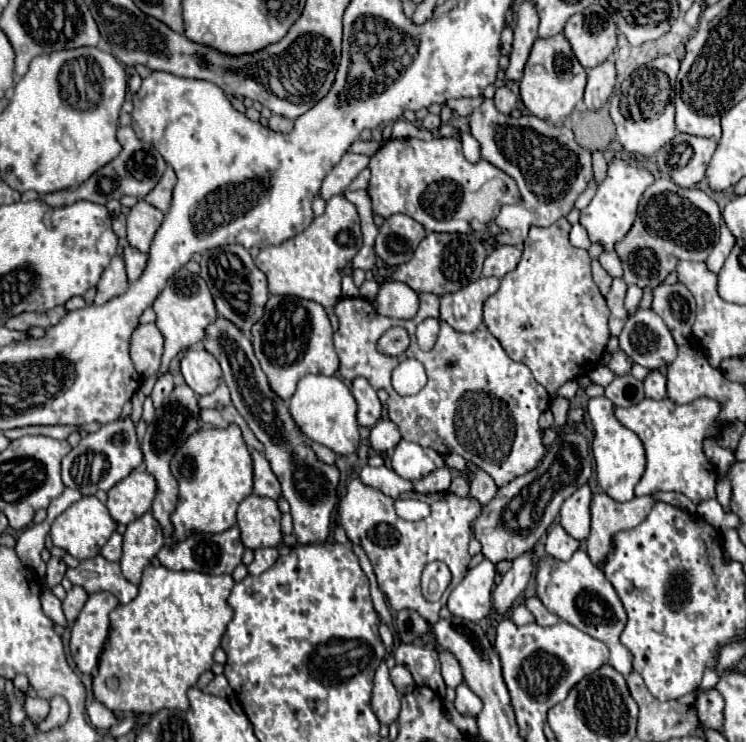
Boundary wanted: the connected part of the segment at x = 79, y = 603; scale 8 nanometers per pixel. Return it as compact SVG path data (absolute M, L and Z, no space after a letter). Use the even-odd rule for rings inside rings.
M73 586L67 592L67 598L63 600L63 612L65 612L65 618L67 618L69 624L75 622L75 618L81 612L81 608L85 606L85 600L87 598L89 598L89 594L81 586Z

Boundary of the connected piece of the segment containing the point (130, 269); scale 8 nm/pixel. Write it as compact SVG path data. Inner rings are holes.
M127 246L123 256L125 256L125 266L127 266L127 276L129 276L129 280L133 282L133 280L137 280L137 278L141 276L141 272L145 270L145 264L147 264L149 256L143 254L143 252L137 252L137 248L133 248L133 246Z

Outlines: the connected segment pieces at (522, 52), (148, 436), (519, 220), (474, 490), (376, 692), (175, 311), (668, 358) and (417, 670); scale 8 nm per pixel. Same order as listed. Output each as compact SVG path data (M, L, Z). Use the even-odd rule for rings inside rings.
M523 2L519 6L517 18L515 18L515 28L513 28L515 40L513 40L513 50L509 56L511 62L505 72L505 82L519 82L521 80L521 72L527 64L533 42L537 40L537 26L539 26L539 18L537 18L533 4Z
M179 382L175 386L175 390L165 398L165 404L161 404L161 408L155 410L155 418L151 420L151 424L147 426L147 432L143 436L143 442L141 442L141 450L143 450L143 456L145 456L145 470L155 478L157 482L157 496L153 500L153 506L151 506L151 512L153 516L157 518L157 522L163 526L163 532L165 536L171 536L171 522L169 522L169 516L177 504L177 480L175 476L171 474L171 458L175 456L177 448L189 438L193 436L193 432L199 432L201 430L201 418L199 418L199 396L185 384L185 382Z
M483 100L471 114L469 132L481 144L481 158L509 174L521 192L521 202L515 206L501 206L495 218L501 228L509 230L497 236L499 244L517 246L527 238L529 228L547 228L567 216L573 210L573 202L585 192L587 182L593 178L591 154L575 142L569 126L551 126L537 116L511 118L499 112L493 100Z
M467 462L469 464L469 468L475 472L475 478L471 480L471 496L473 498L477 498L481 504L487 504L493 496L495 496L495 492L497 492L497 484L493 482L493 478L489 476L489 474L485 474L483 470L479 470L479 468L475 468L471 462Z
M385 662L377 668L375 680L373 680L373 698L371 708L381 724L393 724L401 712L401 698L395 690L393 682L389 680L389 670Z
M181 268L173 278L167 280L165 288L163 288L161 294L157 296L157 300L153 302L153 310L155 310L155 314L157 314L155 324L157 324L157 328L161 330L163 338L165 338L165 352L163 352L163 366L160 367L159 372L141 383L140 390L146 396L150 396L157 378L167 372L169 362L171 362L181 350L187 350L187 348L199 344L201 338L203 338L205 326L217 318L215 304L213 304L213 296L211 296L211 292L209 292L205 280L203 280L199 274L189 272L187 268Z
M637 310L619 336L621 350L637 364L655 370L671 364L677 346L665 322L653 310Z
M412 643L401 644L395 650L395 660L397 664L403 664L409 668L418 687L427 684L429 674L433 670L433 692L437 692L439 696L445 696L445 682L441 676L441 664L435 650L431 652L431 650L425 650L424 646Z

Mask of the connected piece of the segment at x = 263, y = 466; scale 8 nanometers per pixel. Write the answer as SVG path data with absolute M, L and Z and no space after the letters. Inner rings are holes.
M251 450L251 458L253 458L253 466L255 466L253 492L257 496L263 496L263 490L279 490L279 480L273 474L273 470L269 468L269 462L265 460L265 456L257 450Z

